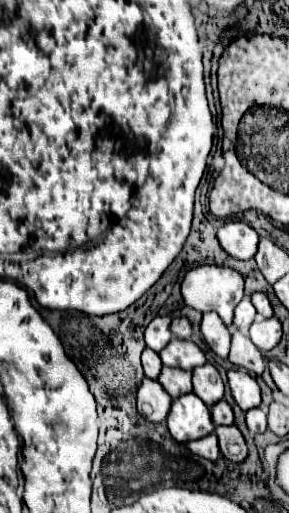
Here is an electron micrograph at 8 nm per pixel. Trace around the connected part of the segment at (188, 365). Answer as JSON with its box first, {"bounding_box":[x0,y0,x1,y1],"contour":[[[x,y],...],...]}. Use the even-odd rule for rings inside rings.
{"bounding_box":[159,337,205,369],"contour":[[[173,337],[167,347],[159,353],[163,365],[179,367],[179,369],[193,369],[205,363],[205,353],[191,341],[191,339],[177,339]]]}

